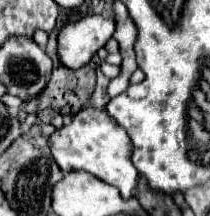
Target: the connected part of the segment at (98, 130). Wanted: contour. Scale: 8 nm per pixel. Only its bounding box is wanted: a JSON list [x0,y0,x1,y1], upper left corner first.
[50,106,138,200]

